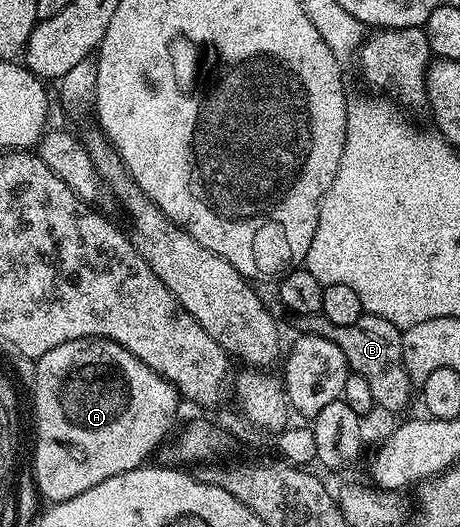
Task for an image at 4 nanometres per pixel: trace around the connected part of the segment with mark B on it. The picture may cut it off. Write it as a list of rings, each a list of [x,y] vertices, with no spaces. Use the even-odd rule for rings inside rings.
[[[321,312],[299,315],[295,321],[301,334],[313,333],[322,339],[330,339],[330,343],[338,343],[342,355],[346,355],[349,370],[366,379],[381,410],[400,409],[407,403],[410,380],[403,361],[402,330],[394,323],[381,317],[365,315],[350,327],[338,327],[330,323],[330,319],[326,319]]]

